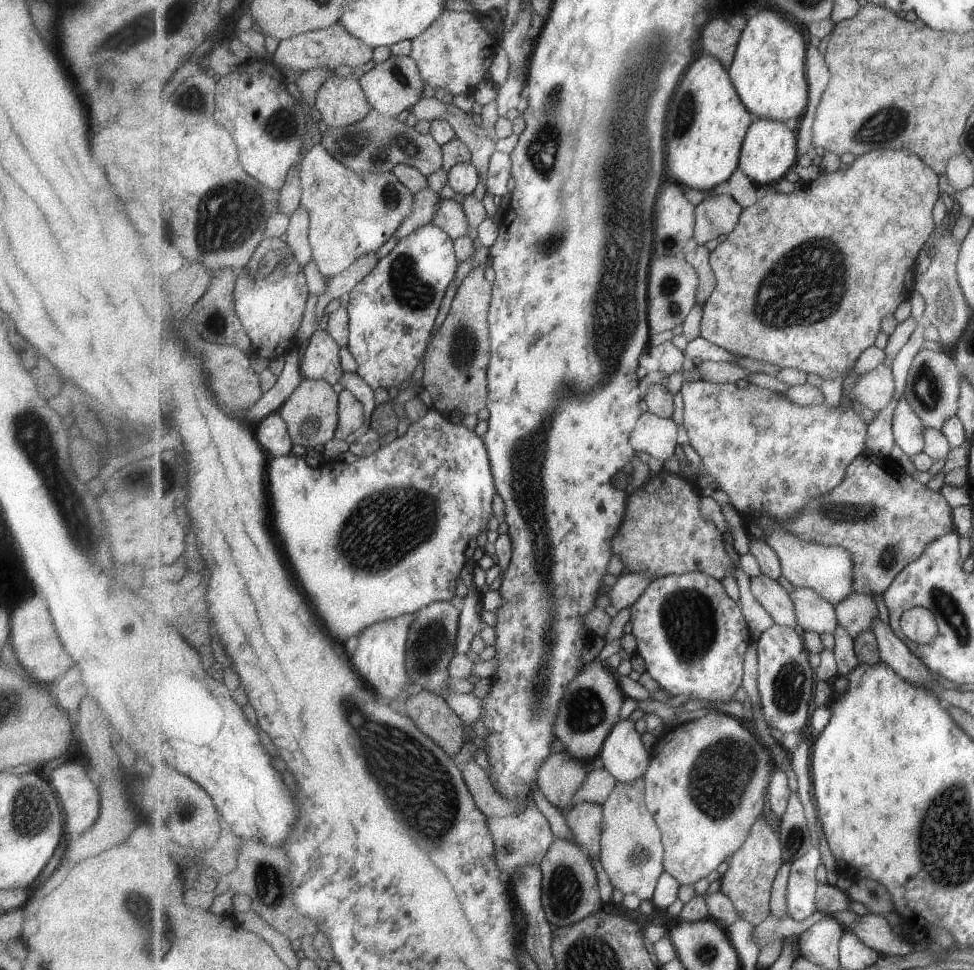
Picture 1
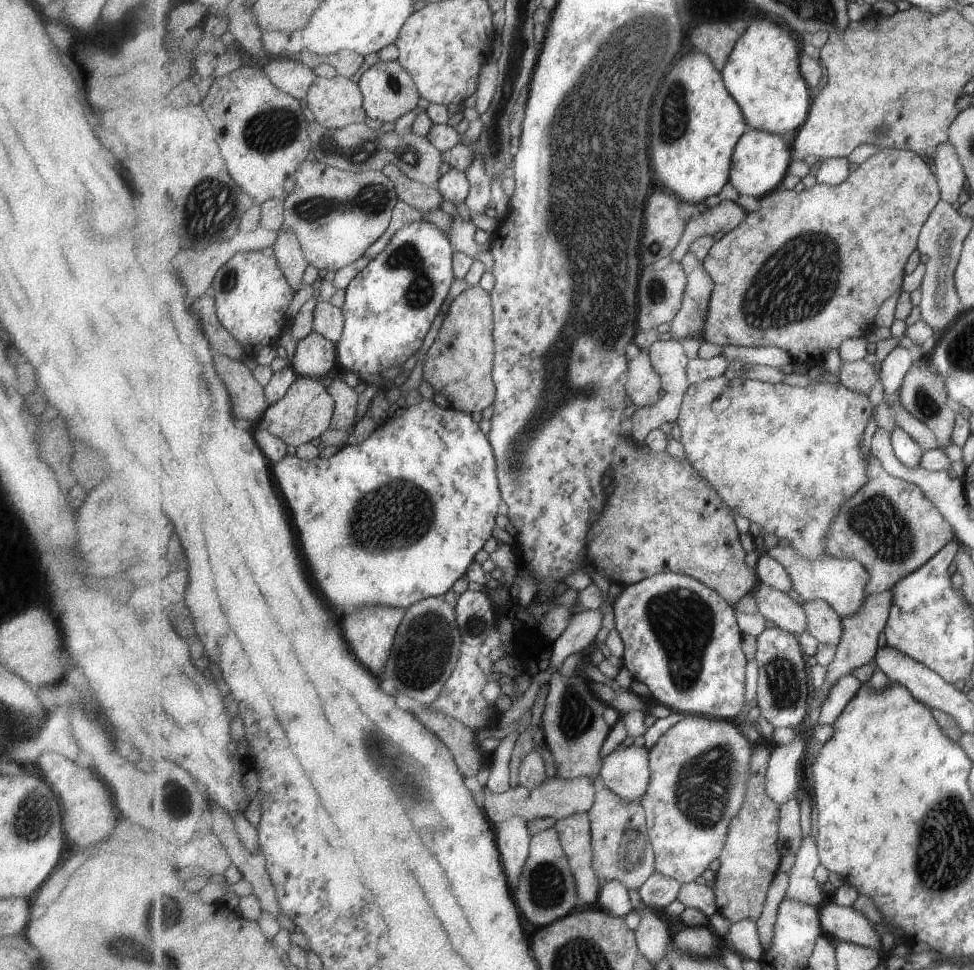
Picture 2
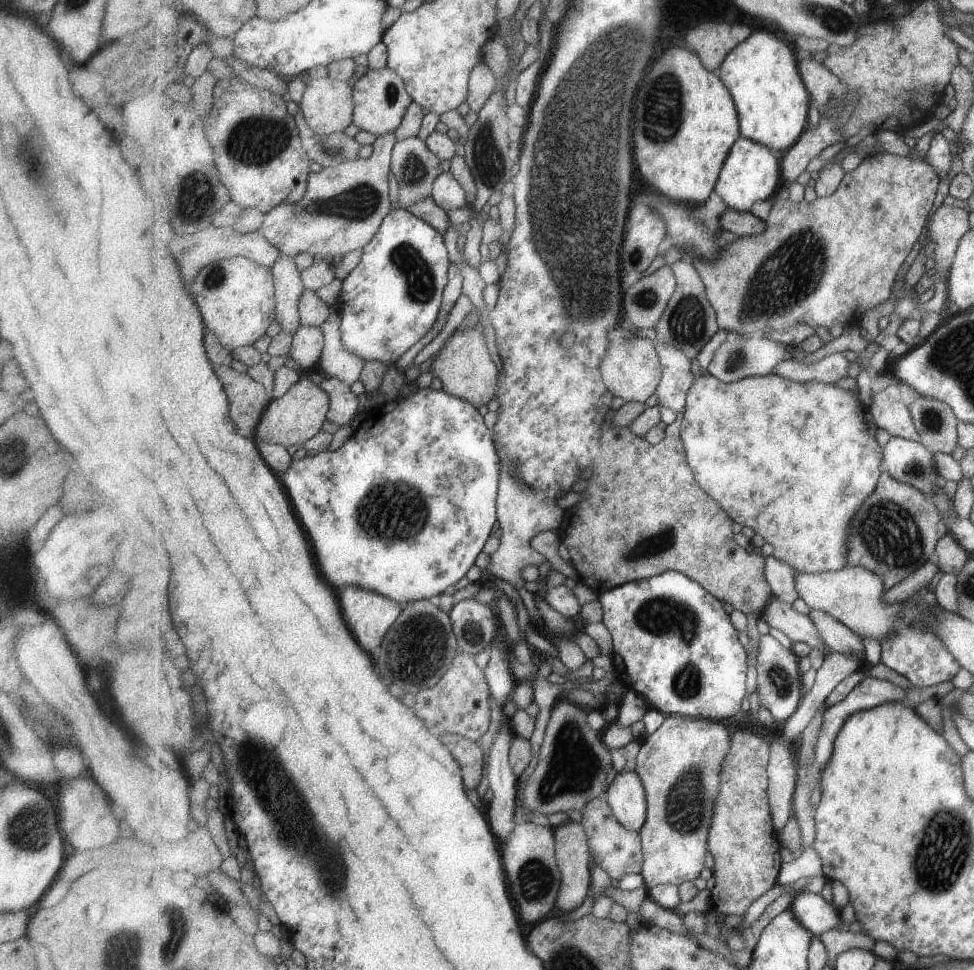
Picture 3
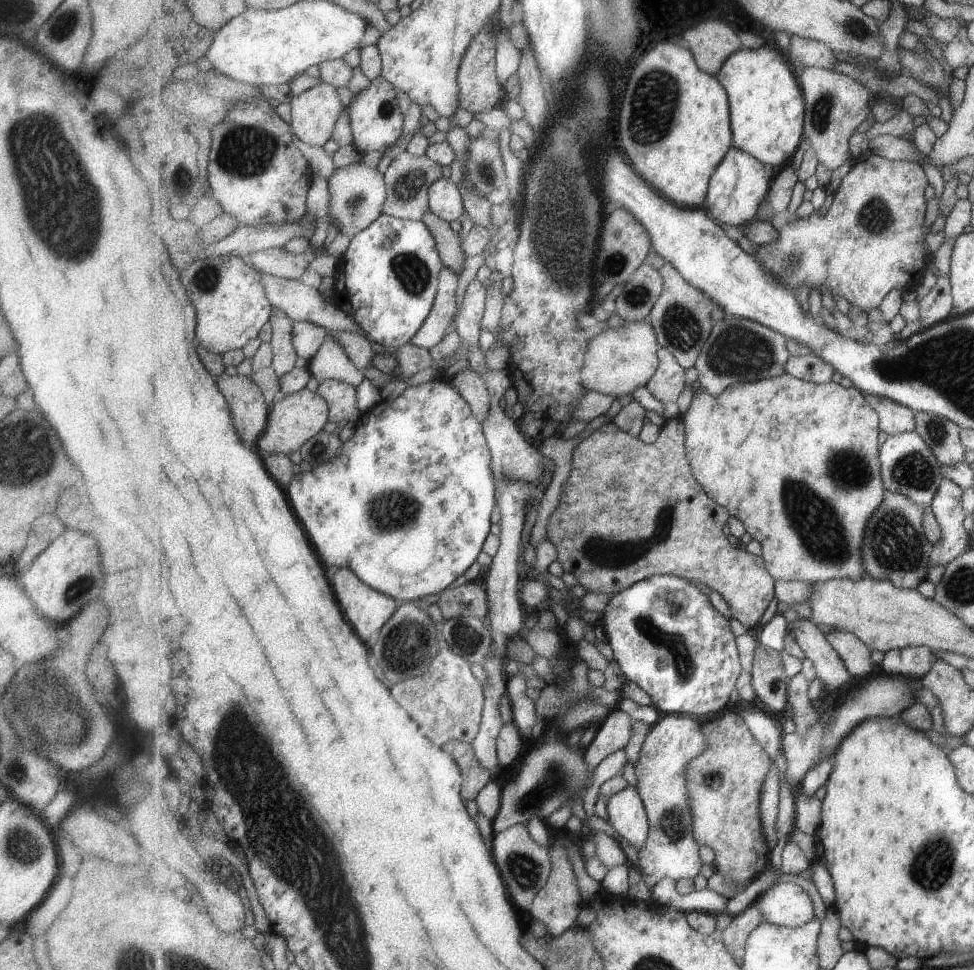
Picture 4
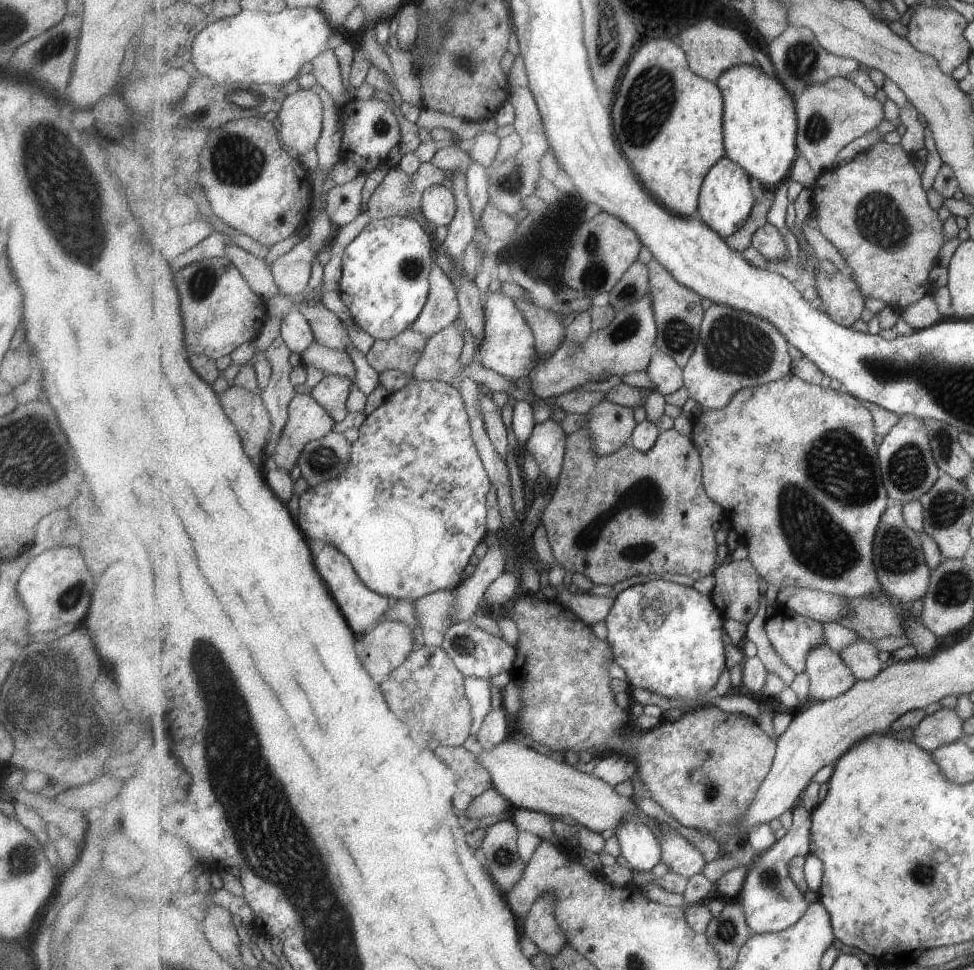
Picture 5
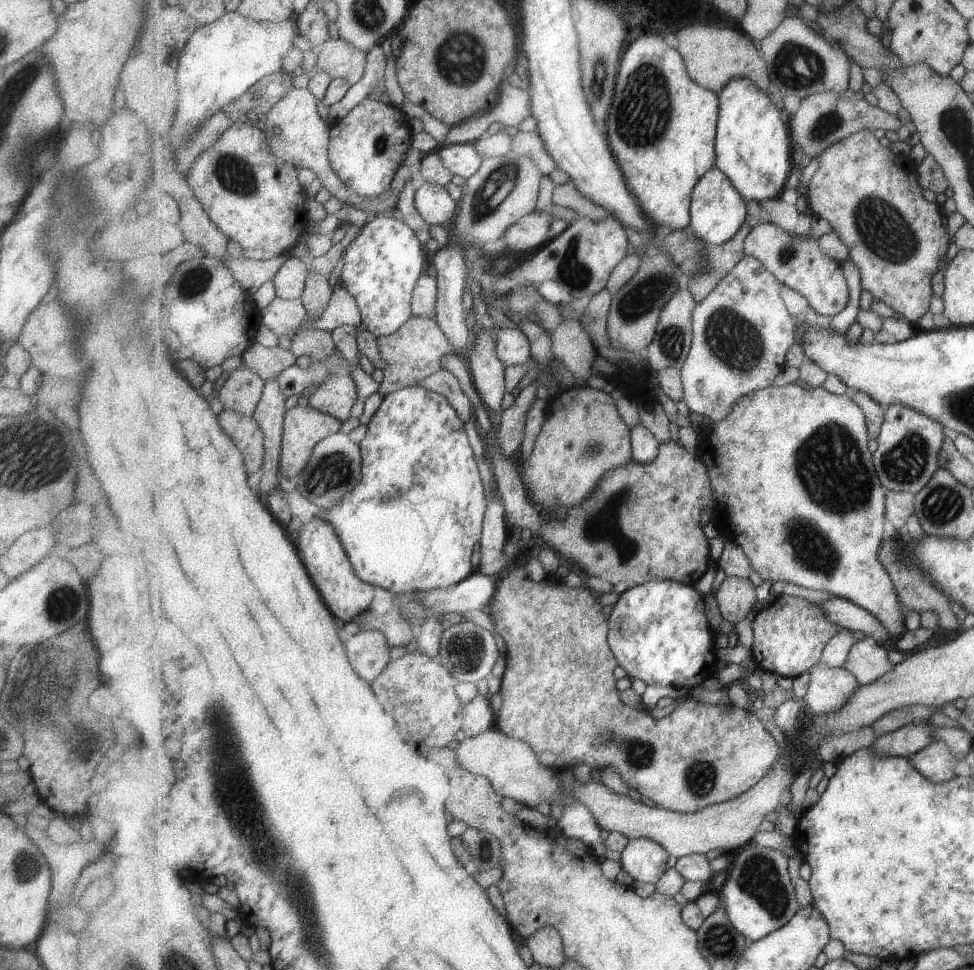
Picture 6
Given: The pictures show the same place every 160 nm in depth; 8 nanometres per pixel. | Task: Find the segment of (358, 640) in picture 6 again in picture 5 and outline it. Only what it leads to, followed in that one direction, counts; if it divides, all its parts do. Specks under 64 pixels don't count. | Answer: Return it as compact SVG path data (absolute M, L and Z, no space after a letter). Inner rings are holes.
M383 620L359 642L361 658L371 676L381 684L413 652L413 630L401 620Z

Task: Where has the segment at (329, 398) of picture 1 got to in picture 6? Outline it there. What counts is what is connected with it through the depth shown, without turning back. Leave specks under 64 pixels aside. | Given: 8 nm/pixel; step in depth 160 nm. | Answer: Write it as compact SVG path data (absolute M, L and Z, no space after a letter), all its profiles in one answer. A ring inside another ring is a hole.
M299 403L291 408L287 413L284 423L284 436L282 441L282 464L281 475L286 481L295 482L297 477L309 464L313 450L321 440L342 431L344 422L330 416L326 413L321 413L319 410L308 405L300 405Z

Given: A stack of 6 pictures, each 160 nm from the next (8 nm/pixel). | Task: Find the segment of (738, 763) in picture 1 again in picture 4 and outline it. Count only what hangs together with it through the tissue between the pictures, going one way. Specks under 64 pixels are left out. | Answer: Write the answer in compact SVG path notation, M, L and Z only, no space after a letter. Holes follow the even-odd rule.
M665 713L653 724L649 734L642 744L640 759L636 765L638 779L638 792L643 798L645 808L648 810L652 831L649 834L647 846L638 852L638 866L657 881L670 877L675 881L693 879L700 875L703 869L701 860L701 846L693 834L693 816L689 808L688 767L697 756L701 756L708 748L708 740L701 730L701 722L689 714Z

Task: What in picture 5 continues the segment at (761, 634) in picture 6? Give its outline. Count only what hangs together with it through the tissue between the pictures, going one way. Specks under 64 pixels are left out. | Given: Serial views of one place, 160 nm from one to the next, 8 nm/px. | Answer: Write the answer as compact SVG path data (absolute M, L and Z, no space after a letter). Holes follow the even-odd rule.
M781 605L774 613L763 626L771 648L796 674L805 672L809 654L827 644L825 626Z

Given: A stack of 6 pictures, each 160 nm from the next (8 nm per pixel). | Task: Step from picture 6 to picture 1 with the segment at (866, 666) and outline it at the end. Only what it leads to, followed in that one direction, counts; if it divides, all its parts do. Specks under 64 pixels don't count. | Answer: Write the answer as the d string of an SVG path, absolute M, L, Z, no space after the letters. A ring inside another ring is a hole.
M796 587L791 592L800 626L806 631L835 635L839 620L836 606L821 598L814 588Z

